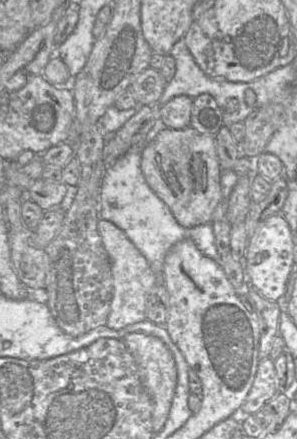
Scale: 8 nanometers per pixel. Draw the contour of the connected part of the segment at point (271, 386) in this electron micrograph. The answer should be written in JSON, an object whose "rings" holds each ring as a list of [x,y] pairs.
{"rings":[[[270,358],[259,361],[259,366],[239,413],[243,416],[258,412],[268,401],[272,400],[277,392],[277,377],[275,362]]]}

